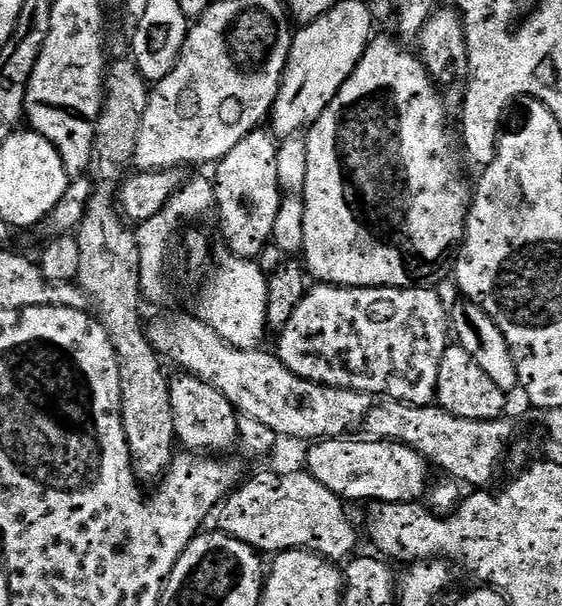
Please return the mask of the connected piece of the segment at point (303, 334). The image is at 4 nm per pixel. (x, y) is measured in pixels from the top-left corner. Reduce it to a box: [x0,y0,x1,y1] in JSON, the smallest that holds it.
[276,283,448,408]

